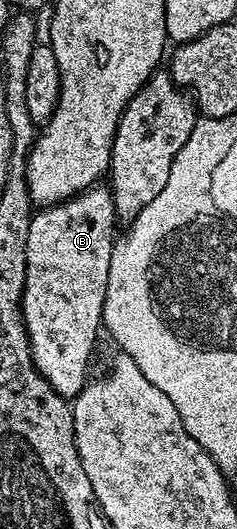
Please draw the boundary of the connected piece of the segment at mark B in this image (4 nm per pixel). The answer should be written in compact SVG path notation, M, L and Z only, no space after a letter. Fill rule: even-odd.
M106 186L88 188L70 200L35 211L30 218L22 321L36 370L67 398L77 396L91 375L90 355L98 328L100 332L103 327L108 270L116 243L114 224L114 200Z

